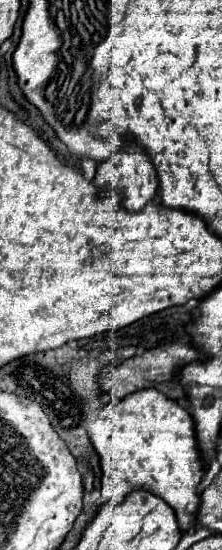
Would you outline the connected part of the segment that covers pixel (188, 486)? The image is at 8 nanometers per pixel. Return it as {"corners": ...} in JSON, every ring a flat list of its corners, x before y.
{"corners":[[154,388,138,390,120,402,102,406,96,420,88,426,88,436,104,466,102,502,116,504,122,502,130,490,146,488,164,498,176,510,182,532,190,528,192,514,198,508,196,486,204,476,204,464,196,448,194,422,188,410]]}

